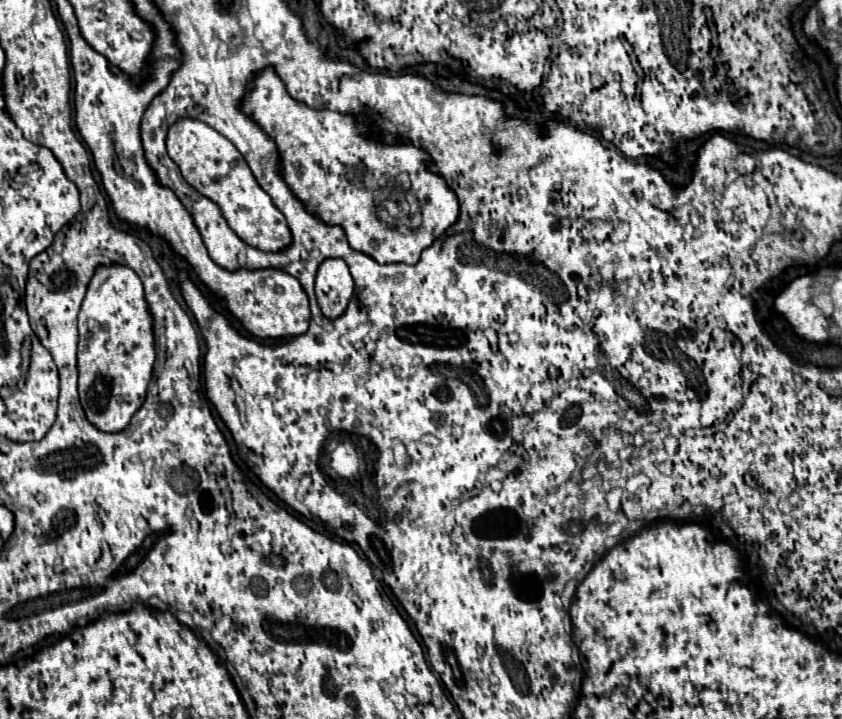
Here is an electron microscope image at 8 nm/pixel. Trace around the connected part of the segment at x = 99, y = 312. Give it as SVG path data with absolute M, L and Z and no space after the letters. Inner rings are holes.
M109 264L97 266L95 276L87 286L87 294L78 314L79 343L77 370L79 370L79 400L87 420L103 432L121 432L131 416L141 408L147 396L147 386L153 376L155 364L155 338L153 338L153 314L145 300L143 282L129 266Z

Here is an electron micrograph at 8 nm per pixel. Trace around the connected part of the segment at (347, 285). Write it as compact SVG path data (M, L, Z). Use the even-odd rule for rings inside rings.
M329 258L319 266L315 294L321 312L329 320L335 320L345 312L353 296L353 288L353 278L341 258Z

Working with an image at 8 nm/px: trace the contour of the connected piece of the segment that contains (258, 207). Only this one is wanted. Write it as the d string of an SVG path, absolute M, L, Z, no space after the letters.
M179 120L167 132L167 154L179 166L189 186L219 206L229 228L245 244L263 252L279 252L291 244L291 230L285 216L279 216L271 198L255 182L241 152L217 130L205 126L201 120Z

